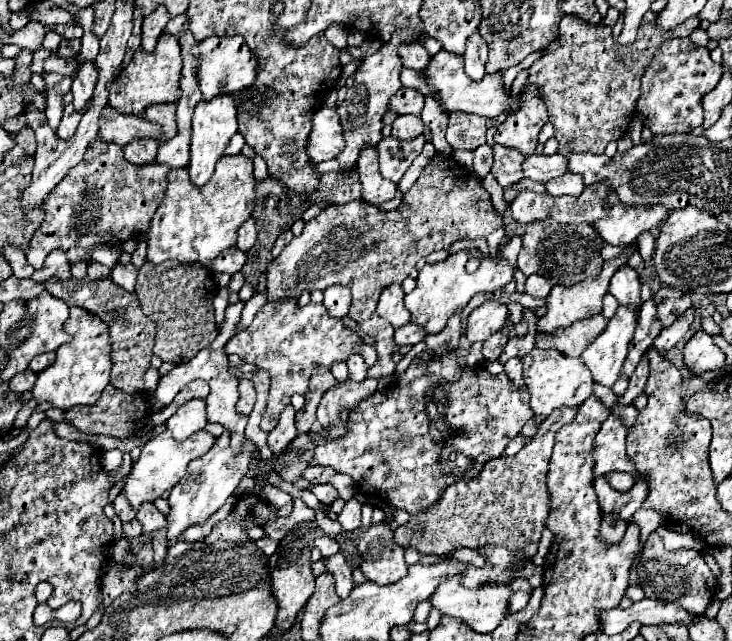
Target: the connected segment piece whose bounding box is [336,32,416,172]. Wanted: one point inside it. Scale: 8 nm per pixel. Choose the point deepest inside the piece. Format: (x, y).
(378, 77)

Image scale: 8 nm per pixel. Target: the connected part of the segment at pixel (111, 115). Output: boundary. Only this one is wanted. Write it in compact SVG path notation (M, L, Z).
M106 106L102 110L102 126L98 130L98 138L106 142L114 142L120 146L126 146L134 138L160 138L160 128L156 124L146 122L140 116L126 116L120 112L114 112L114 108Z

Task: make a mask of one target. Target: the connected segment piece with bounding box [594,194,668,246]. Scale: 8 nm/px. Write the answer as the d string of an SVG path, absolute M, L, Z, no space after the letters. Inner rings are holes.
M608 196L610 212L594 222L594 228L602 236L604 242L612 246L630 246L642 232L658 228L662 220L668 216L662 204L650 208L630 208L630 204L622 204L618 196Z

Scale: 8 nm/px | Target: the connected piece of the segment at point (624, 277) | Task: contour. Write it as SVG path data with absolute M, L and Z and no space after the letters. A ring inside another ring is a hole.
M628 264L618 268L610 280L610 294L626 306L638 306L640 304L640 278L634 268Z

